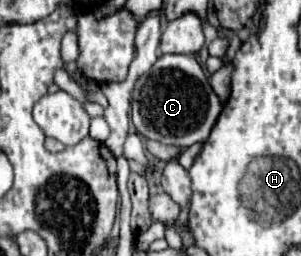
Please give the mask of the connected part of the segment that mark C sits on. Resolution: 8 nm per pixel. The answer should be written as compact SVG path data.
M163 54L135 84L131 120L137 132L145 138L187 148L195 142L207 140L219 114L221 102L195 56Z

